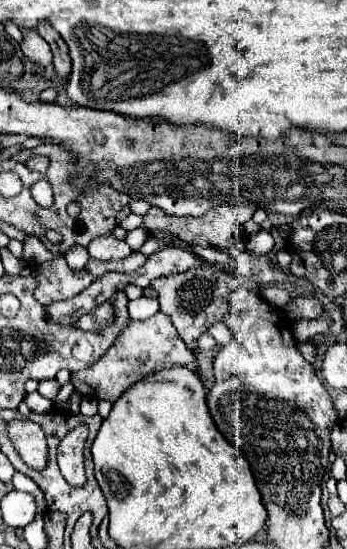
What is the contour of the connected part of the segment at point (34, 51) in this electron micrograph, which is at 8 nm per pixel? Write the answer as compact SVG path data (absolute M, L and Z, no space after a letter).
M21 27L21 33L23 33L23 41L21 41L23 53L25 53L31 61L47 67L47 65L53 61L53 55L51 55L49 45L39 37L39 33L37 33L35 29Z

